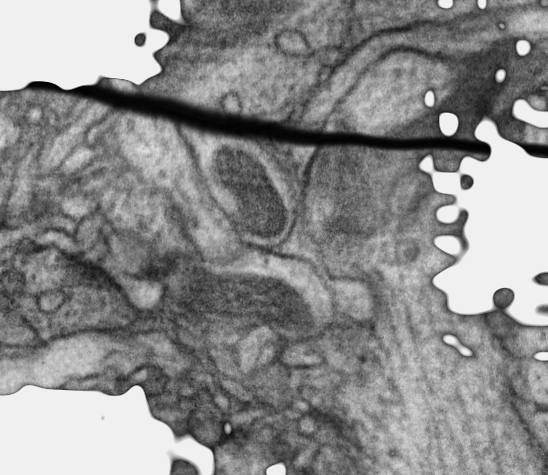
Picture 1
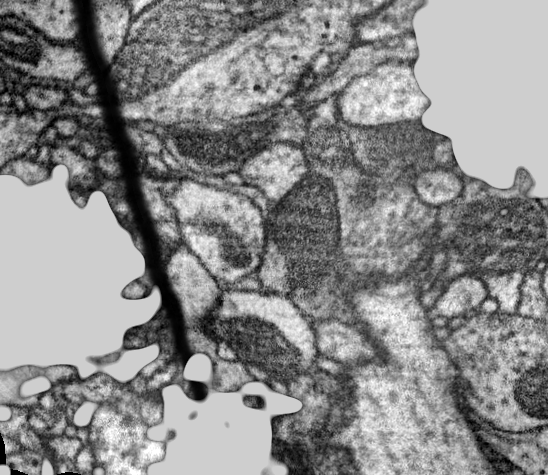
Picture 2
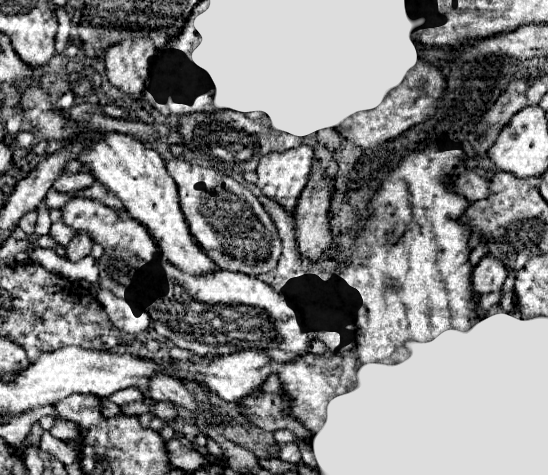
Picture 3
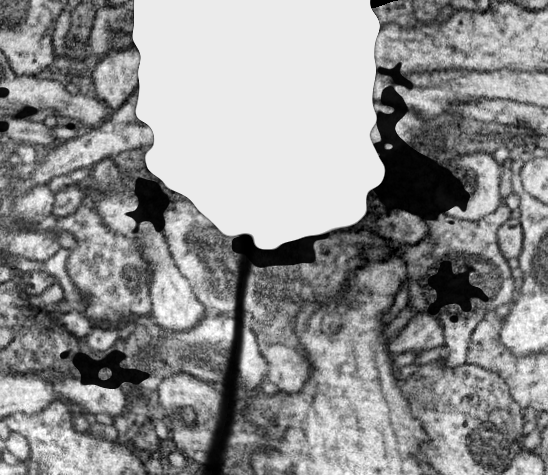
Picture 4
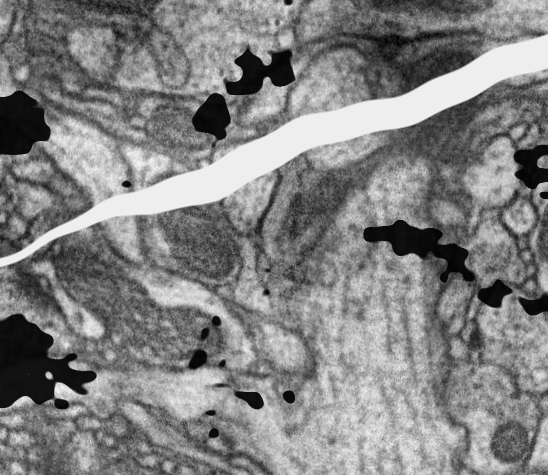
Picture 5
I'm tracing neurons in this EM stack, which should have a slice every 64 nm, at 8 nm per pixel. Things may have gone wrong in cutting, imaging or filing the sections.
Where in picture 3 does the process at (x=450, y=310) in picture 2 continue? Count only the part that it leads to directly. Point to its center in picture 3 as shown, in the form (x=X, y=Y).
(x=489, y=277)

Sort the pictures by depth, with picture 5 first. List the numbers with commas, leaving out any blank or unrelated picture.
5, 3, 1, 4, 2

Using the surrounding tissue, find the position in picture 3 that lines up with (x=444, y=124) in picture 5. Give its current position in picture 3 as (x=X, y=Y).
(x=474, y=97)

